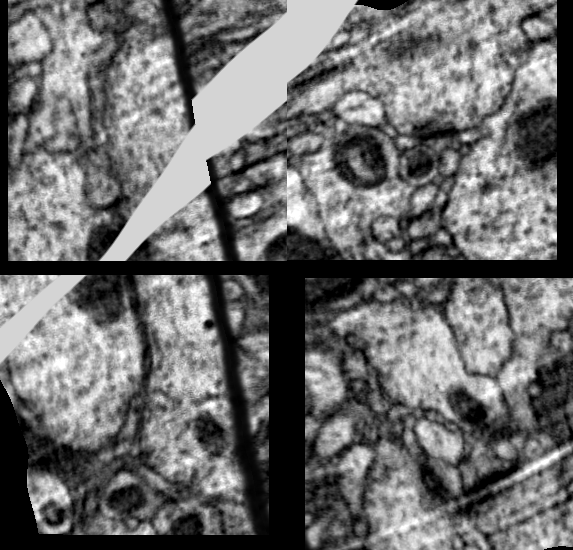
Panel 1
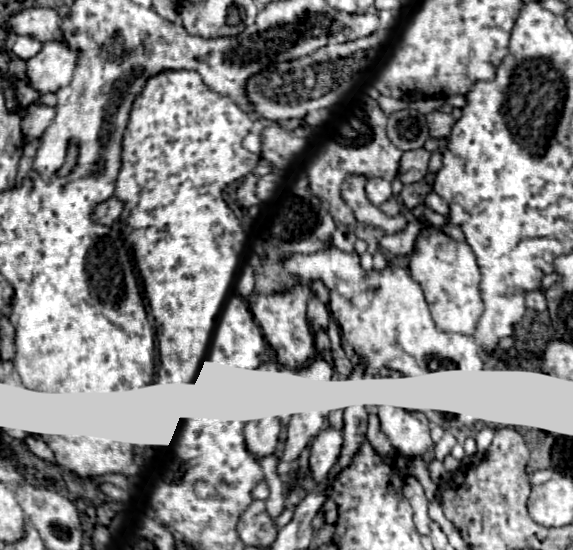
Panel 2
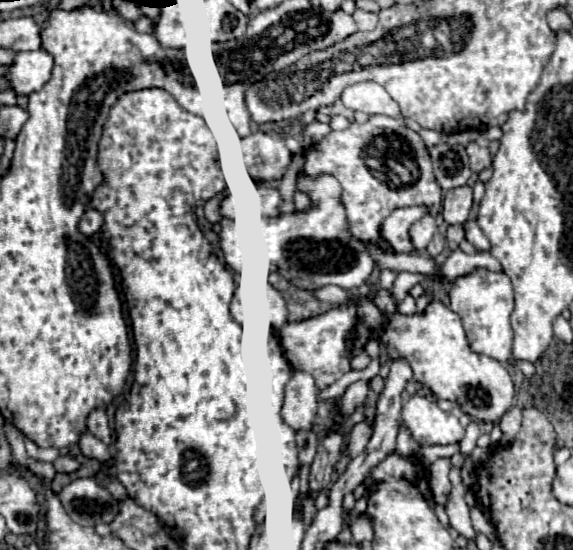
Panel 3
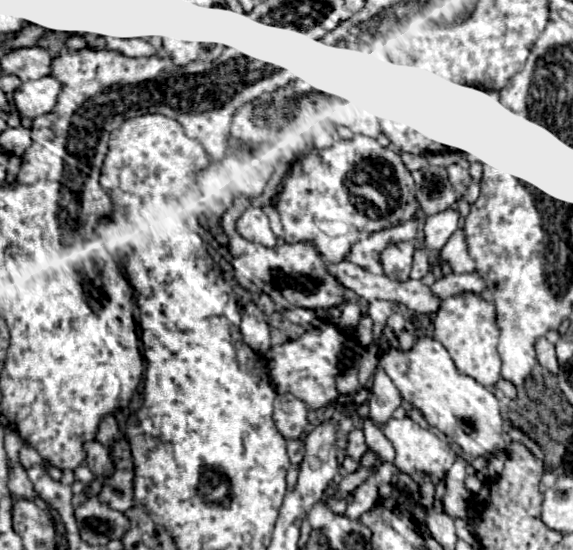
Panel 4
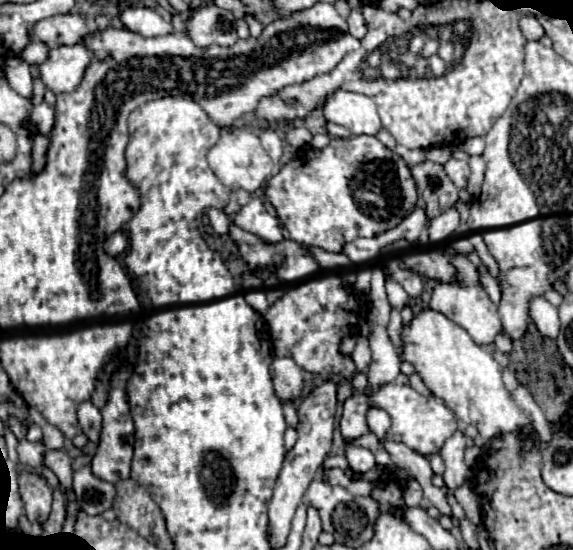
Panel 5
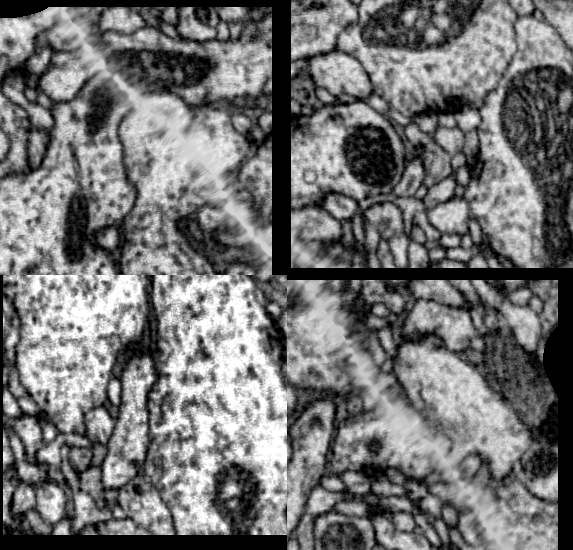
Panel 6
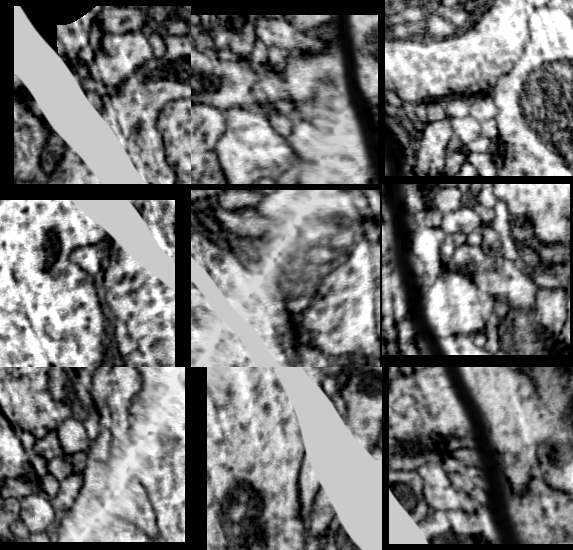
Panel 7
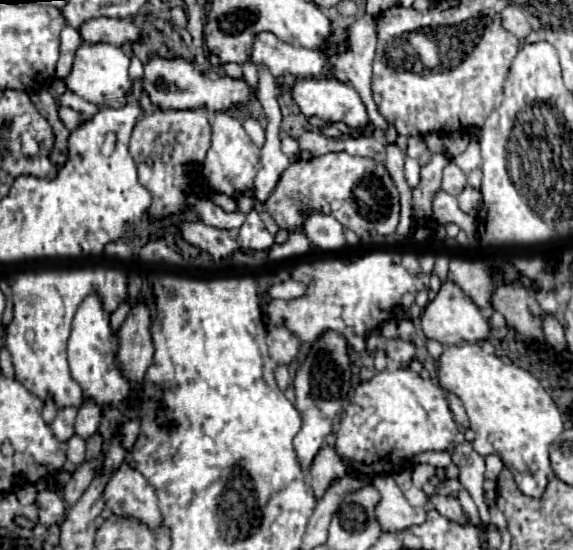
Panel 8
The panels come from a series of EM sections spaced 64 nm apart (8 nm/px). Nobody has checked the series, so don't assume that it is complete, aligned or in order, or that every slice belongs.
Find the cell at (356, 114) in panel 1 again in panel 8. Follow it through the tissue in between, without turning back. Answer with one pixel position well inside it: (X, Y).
(330, 100)

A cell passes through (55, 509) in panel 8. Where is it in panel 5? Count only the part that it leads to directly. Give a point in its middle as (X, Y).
(38, 497)

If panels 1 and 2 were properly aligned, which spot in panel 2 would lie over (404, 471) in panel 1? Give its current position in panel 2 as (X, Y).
(370, 457)

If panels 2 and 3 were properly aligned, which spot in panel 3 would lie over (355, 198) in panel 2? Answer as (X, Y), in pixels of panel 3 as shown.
(404, 237)

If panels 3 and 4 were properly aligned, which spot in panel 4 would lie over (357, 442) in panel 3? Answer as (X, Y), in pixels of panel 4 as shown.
(345, 459)

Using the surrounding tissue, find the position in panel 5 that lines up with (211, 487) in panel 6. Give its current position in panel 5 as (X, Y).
(199, 483)

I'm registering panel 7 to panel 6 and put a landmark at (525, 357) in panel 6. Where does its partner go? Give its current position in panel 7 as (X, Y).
(546, 337)

